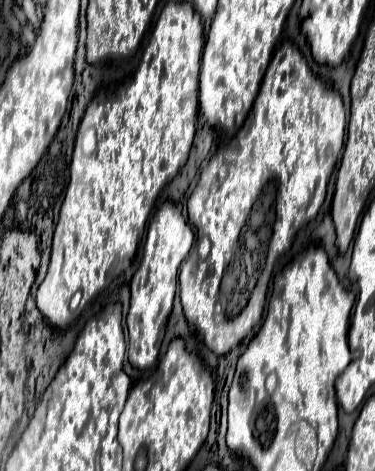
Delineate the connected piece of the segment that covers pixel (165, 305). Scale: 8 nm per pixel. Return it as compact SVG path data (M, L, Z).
M171 201L163 203L163 207L153 215L145 241L145 255L131 279L131 307L127 315L129 329L129 363L137 369L147 369L155 365L159 357L161 339L165 333L167 319L171 315L175 291L177 291L177 275L183 259L191 251L195 241L193 229L183 219L177 205Z

